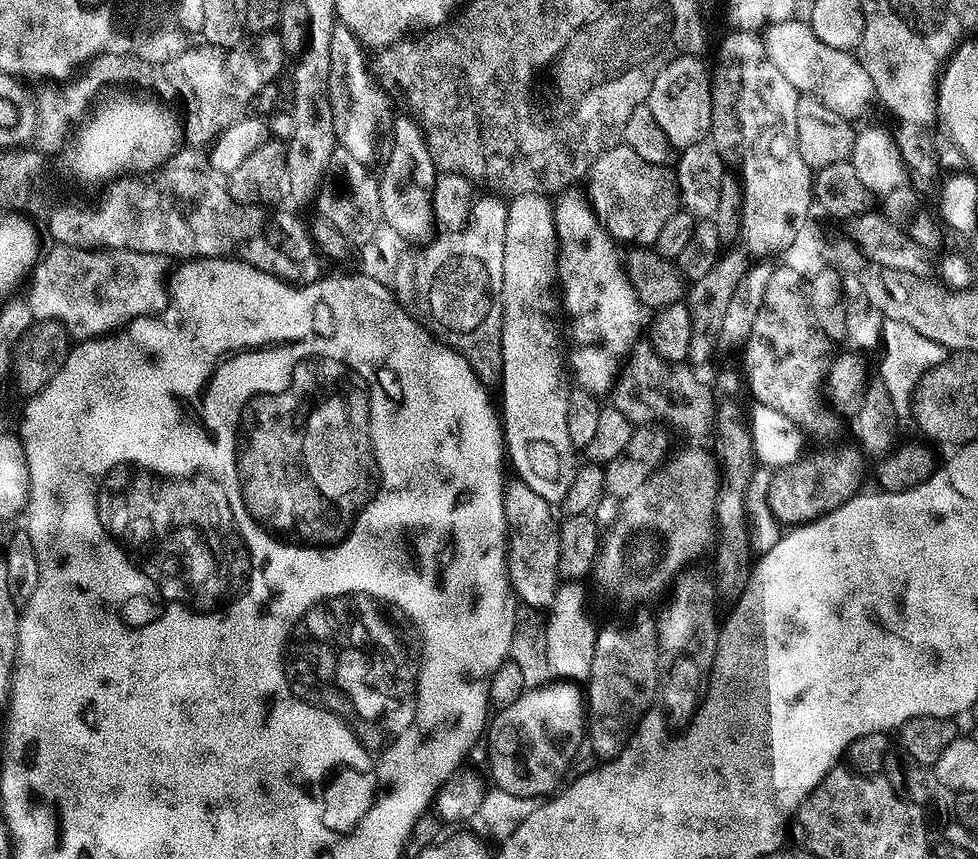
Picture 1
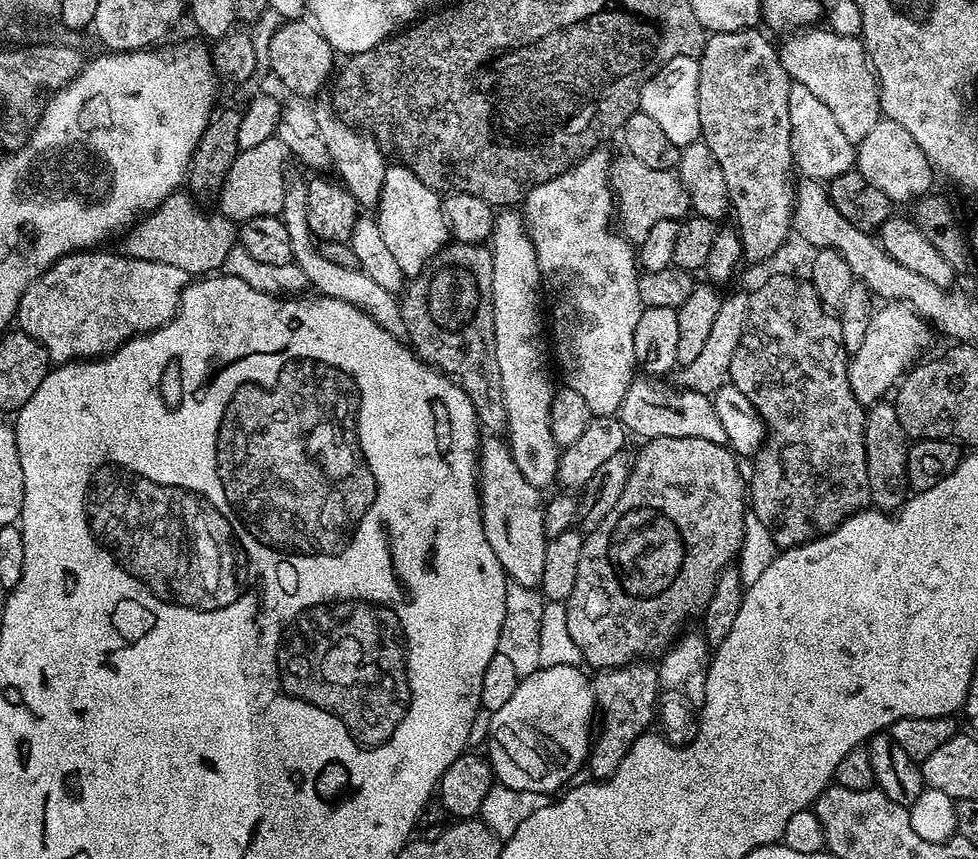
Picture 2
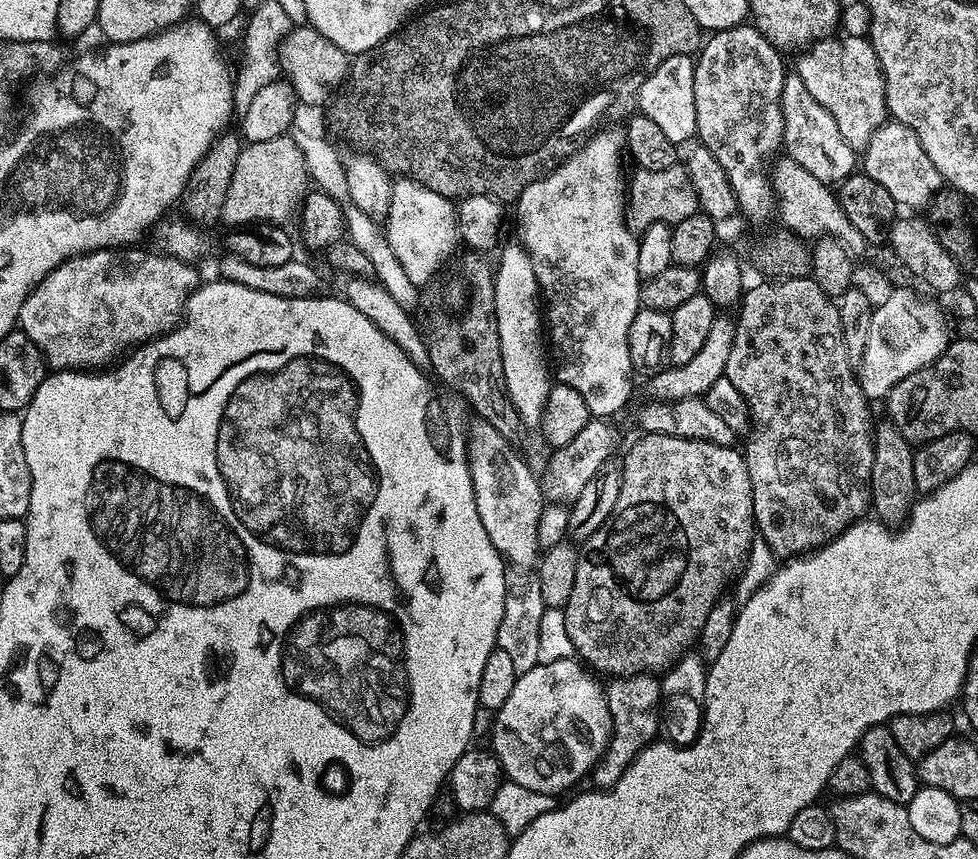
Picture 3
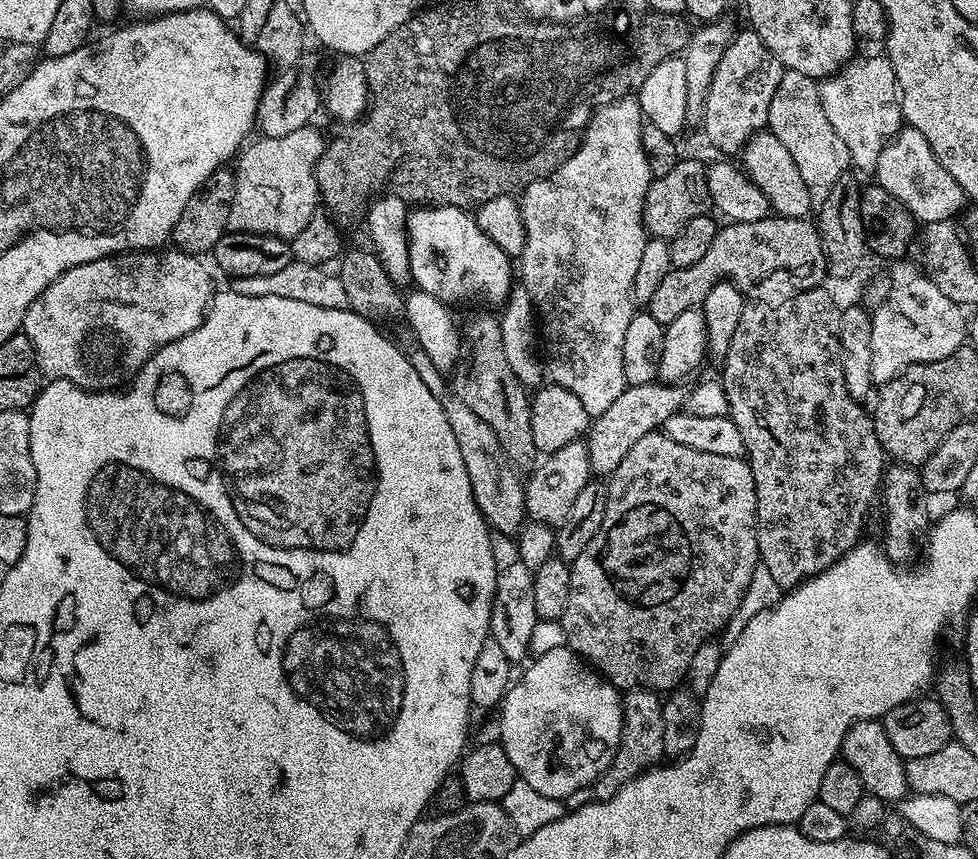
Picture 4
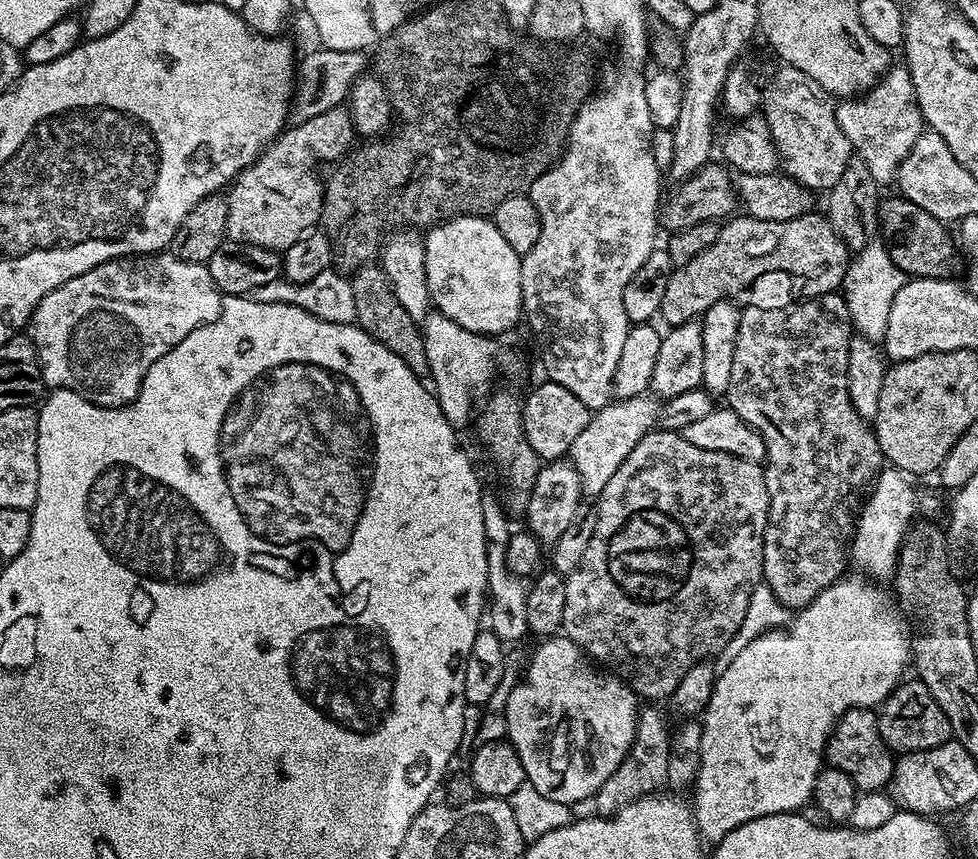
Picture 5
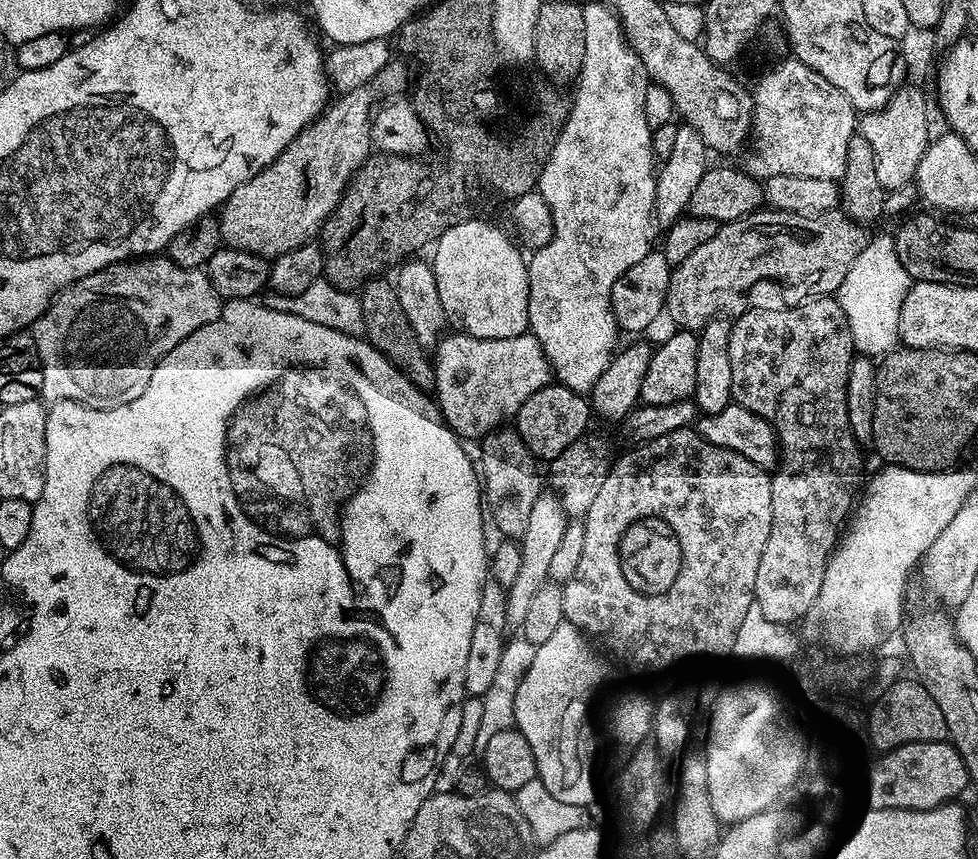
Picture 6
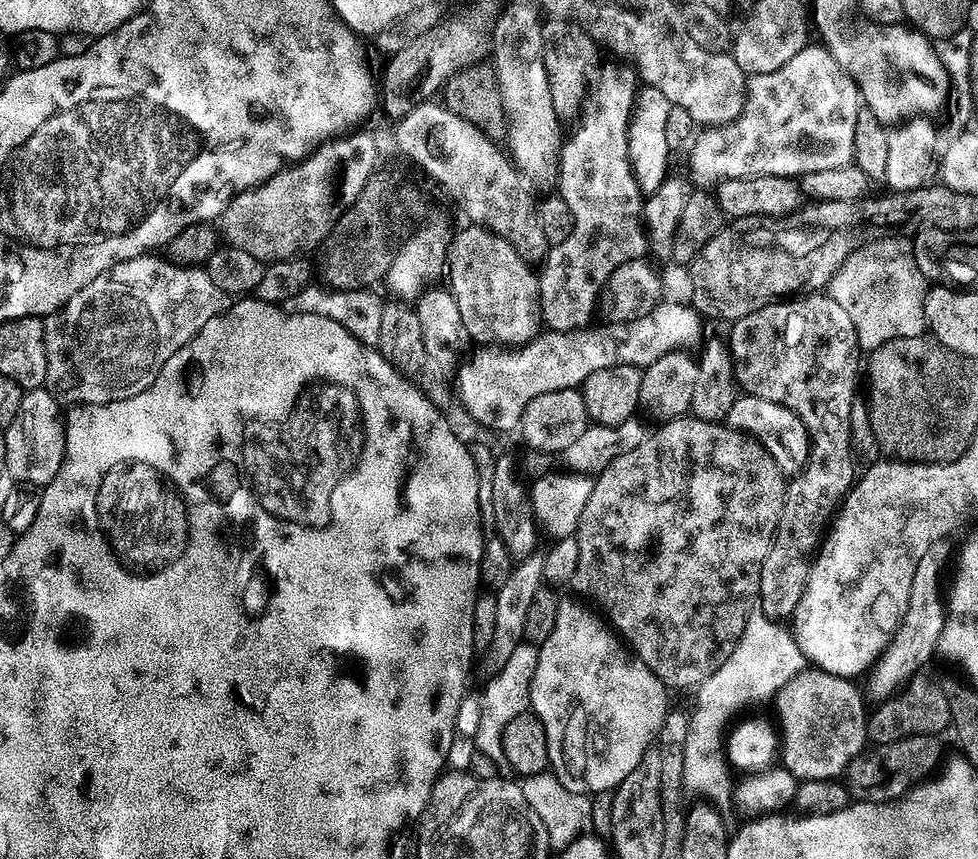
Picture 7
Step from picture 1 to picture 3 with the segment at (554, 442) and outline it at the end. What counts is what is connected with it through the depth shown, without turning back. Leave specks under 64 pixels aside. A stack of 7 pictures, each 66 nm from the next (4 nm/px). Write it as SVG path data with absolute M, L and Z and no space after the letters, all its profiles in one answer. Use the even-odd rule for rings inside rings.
M516 242L506 244L499 249L500 265L495 265L494 268L494 312L502 354L502 370L508 396L514 402L521 421L536 422L540 419L548 392L553 385L550 379L550 360L546 355L546 332L542 327L542 304L538 299L540 287L528 251Z

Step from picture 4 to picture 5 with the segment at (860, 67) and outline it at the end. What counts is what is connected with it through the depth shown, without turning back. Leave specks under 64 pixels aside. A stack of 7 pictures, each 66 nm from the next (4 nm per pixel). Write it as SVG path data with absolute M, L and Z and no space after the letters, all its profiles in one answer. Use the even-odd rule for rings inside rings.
M889 67L874 87L855 98L845 99L835 105L838 126L852 143L853 153L865 160L870 174L878 185L891 185L901 162L910 154L914 142L925 131L926 125L916 104L912 76L907 67Z

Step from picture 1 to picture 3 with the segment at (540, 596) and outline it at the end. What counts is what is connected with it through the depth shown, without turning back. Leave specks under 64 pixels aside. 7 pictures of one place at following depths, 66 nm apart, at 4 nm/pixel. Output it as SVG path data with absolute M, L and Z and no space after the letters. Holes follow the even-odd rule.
M473 417L472 420L464 433L465 452L482 526L495 548L511 565L531 567L537 561L540 550L537 526L544 507L539 479L512 448L514 446L510 440L480 417Z

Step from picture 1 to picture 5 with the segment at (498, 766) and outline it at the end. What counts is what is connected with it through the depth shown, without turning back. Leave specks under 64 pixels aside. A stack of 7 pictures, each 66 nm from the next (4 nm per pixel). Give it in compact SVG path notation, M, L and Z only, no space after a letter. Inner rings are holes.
M557 634L541 644L544 645L528 664L528 673L523 673L506 702L506 739L518 750L518 758L522 758L525 781L532 783L546 798L576 806L579 800L588 800L596 791L599 793L606 778L614 774L612 764L621 764L626 758L634 742L638 697L631 686L617 676L604 670L592 672L589 657L567 636Z

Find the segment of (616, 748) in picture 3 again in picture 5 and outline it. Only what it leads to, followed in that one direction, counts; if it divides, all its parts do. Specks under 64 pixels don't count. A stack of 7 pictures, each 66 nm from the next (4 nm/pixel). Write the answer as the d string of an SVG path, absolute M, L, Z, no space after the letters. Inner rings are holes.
M644 706L637 711L634 742L626 754L626 758L606 778L603 791L608 792L609 809L615 810L624 807L632 800L645 794L656 794L668 784L667 759L671 757L672 732L668 728L668 720L659 712L659 707ZM648 707L648 708L644 708Z

